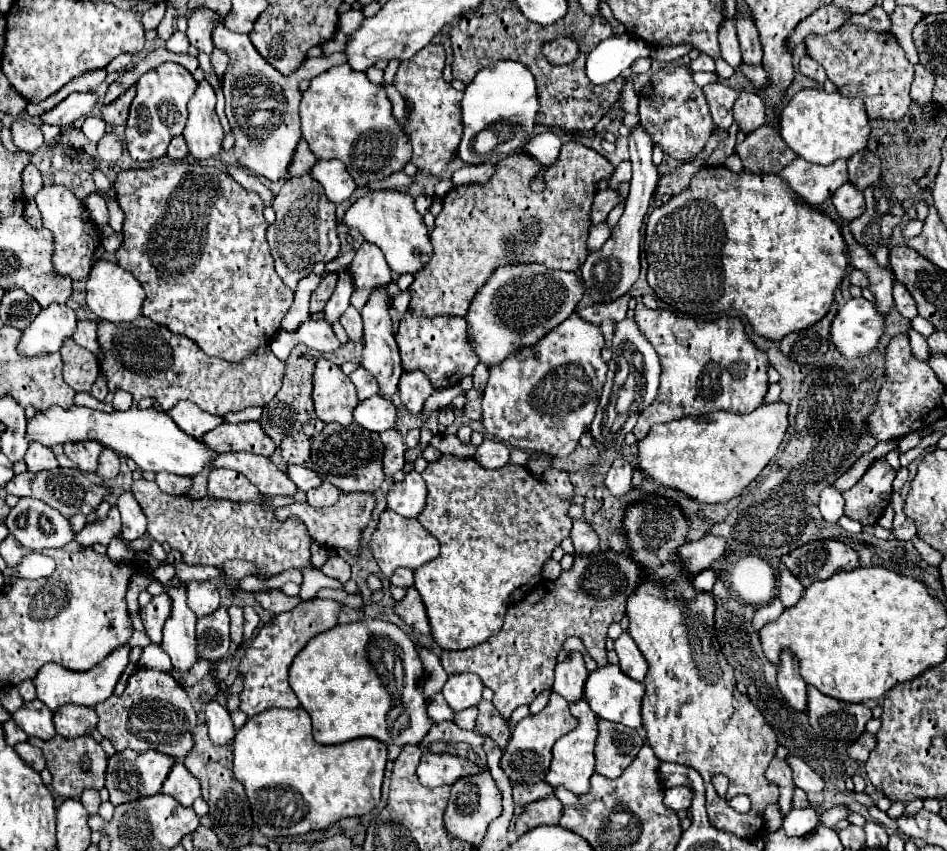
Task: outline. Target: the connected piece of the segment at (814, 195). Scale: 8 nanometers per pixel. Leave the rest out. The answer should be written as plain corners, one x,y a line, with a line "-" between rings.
796,158
796,162
790,162
790,166
786,166
778,176
814,206
826,202
826,198
830,198
848,180
846,160
832,162
830,166
814,166
804,158

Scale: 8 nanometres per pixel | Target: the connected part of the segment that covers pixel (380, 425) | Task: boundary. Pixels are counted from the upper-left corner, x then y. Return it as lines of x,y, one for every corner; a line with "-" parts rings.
376,394
356,406
354,420
366,430
384,432
384,430
390,430
396,426
398,408
390,400

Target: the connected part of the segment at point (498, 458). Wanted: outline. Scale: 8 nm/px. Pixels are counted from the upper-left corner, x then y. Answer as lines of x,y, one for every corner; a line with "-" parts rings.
482,442
477,448
475,458
486,469
502,468
504,464
508,464
508,448
502,442

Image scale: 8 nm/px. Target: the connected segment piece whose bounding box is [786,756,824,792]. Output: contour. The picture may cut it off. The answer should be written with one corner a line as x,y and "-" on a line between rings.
786,756
786,764
792,768
794,784
804,792
820,792
824,788
822,778
798,756

